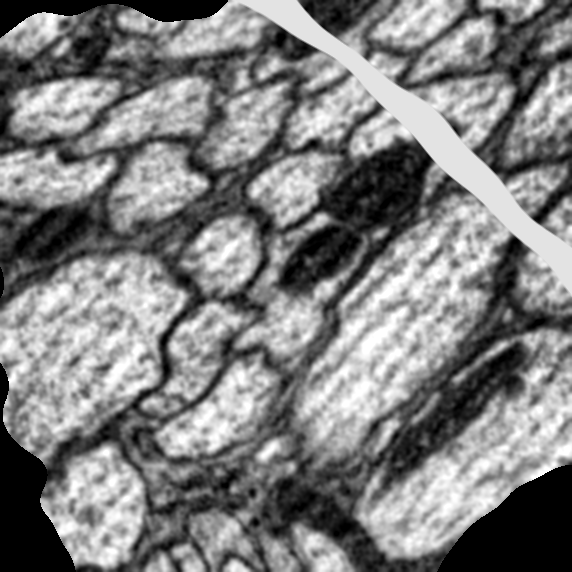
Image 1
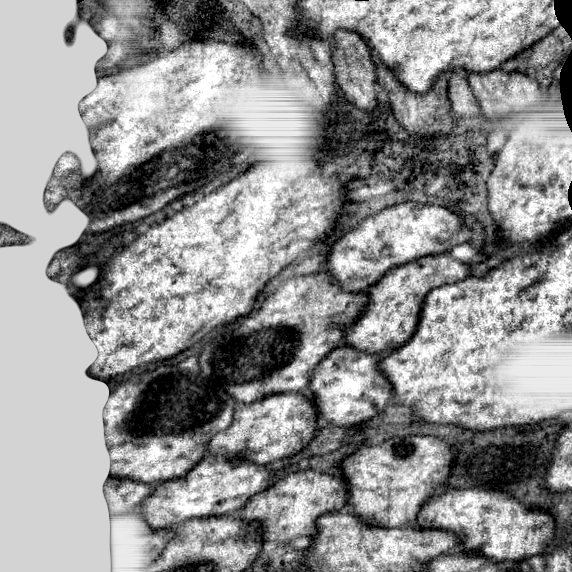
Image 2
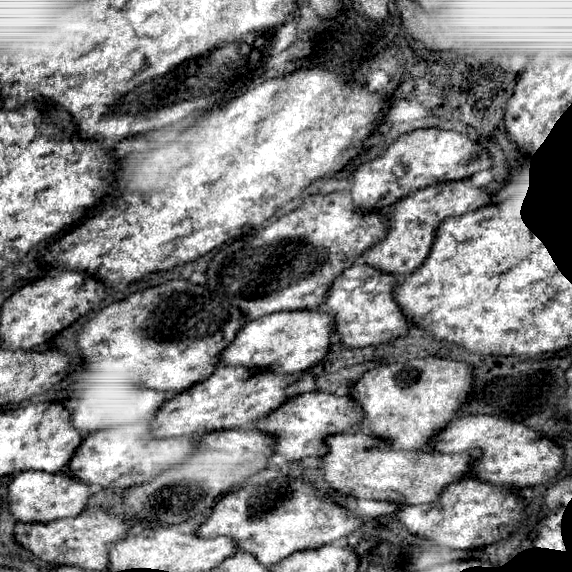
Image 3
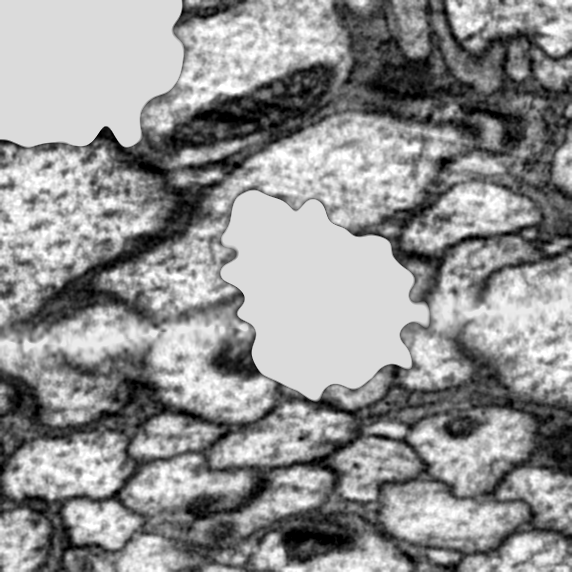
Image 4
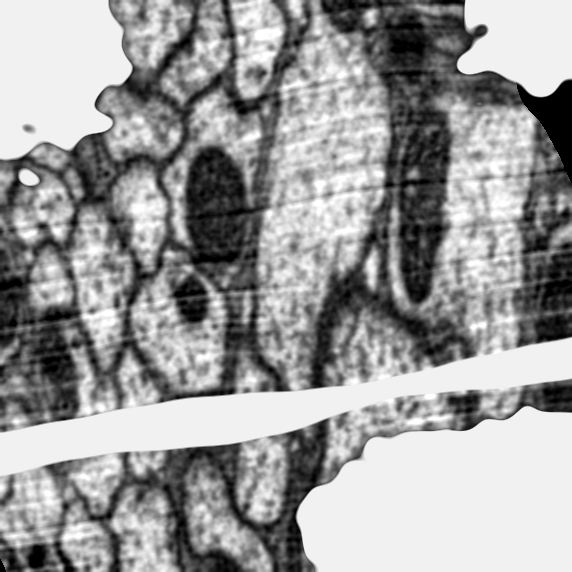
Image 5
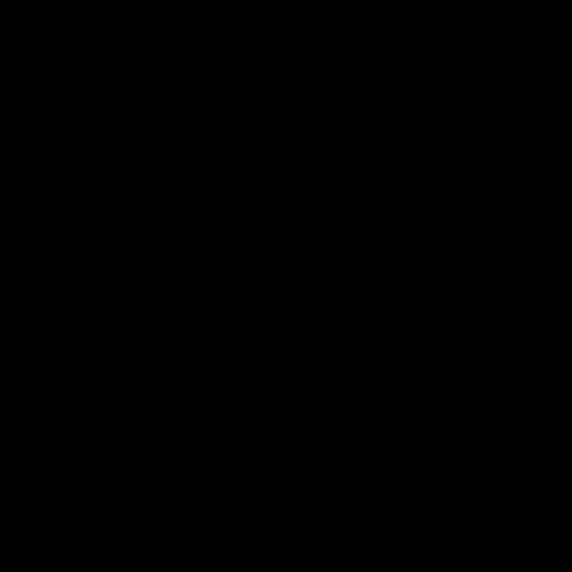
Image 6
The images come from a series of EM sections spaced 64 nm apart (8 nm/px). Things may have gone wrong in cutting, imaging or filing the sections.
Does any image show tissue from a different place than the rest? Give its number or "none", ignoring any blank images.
none

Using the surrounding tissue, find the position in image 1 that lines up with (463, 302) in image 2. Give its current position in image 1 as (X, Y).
(122, 384)

